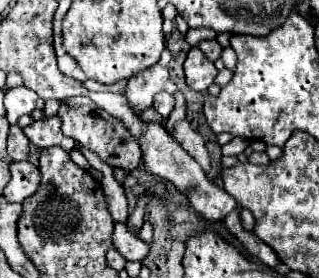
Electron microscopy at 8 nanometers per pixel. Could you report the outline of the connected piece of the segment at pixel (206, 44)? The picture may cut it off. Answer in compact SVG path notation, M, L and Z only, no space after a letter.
M202 40L202 42L198 44L198 48L200 48L212 62L218 60L220 54L222 54L222 46L220 46L216 40Z

